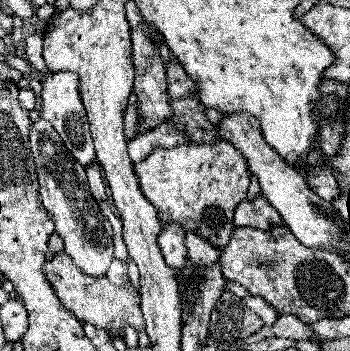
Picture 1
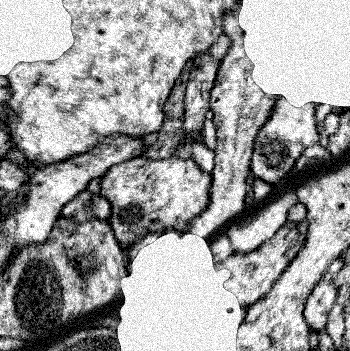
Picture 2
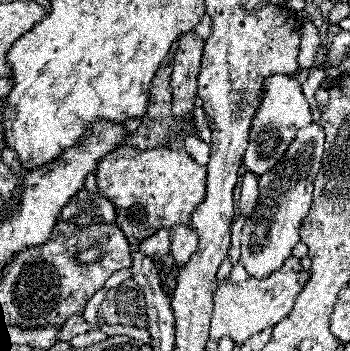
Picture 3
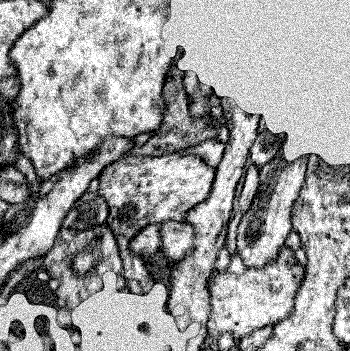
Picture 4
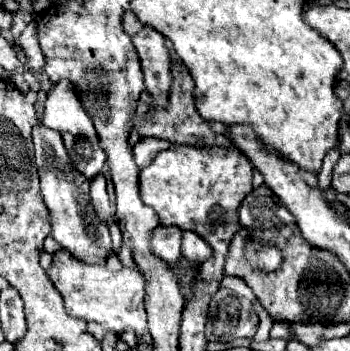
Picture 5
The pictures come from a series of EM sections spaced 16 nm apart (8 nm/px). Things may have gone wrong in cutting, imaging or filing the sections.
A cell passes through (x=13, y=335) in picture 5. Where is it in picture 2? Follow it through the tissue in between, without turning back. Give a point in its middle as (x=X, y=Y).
(x=320, y=301)

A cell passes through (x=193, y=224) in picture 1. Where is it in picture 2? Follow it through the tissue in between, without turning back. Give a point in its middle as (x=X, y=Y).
(x=150, y=192)

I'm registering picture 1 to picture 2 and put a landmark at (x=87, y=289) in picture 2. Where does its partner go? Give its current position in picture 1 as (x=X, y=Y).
(x=268, y=279)

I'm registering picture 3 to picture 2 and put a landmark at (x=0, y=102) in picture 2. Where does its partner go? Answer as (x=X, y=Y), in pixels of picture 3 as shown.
(x=1, y=96)

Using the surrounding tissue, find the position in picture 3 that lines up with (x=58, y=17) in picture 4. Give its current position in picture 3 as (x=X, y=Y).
(x=58, y=18)

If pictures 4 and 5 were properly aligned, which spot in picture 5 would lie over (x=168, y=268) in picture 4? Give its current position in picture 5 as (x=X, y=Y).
(x=178, y=270)

